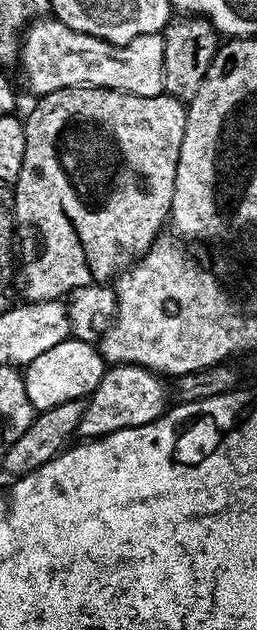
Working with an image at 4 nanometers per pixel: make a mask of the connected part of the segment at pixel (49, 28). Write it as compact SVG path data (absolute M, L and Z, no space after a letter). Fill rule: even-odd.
M40 16L23 31L18 46L18 67L36 96L71 86L97 86L149 98L165 93L163 50L163 33L138 36L119 46L74 32L74 28L66 28L66 24L51 16Z

